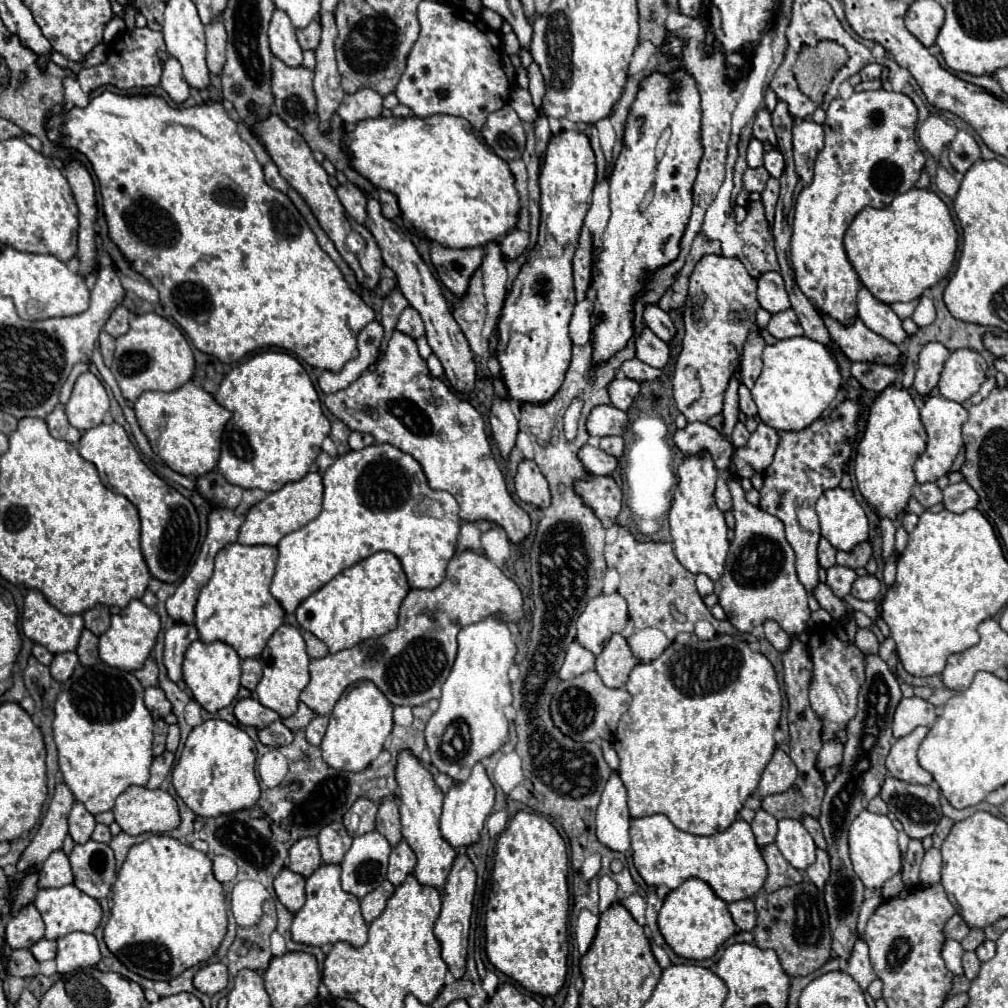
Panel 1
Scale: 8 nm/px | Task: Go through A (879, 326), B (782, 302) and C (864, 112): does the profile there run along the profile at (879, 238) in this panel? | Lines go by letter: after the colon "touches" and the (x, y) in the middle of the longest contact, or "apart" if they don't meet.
A: touches (874, 296)
B: apart
C: touches (852, 221)

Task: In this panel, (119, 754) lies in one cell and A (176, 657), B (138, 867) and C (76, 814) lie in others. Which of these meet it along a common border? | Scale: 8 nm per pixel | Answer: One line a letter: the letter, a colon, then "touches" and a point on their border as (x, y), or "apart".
A: apart
B: apart
C: touches (85, 808)

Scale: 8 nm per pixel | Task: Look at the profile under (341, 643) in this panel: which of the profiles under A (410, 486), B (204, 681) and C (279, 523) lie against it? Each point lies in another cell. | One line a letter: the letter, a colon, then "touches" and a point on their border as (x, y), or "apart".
A: touches (354, 564)
B: apart
C: apart

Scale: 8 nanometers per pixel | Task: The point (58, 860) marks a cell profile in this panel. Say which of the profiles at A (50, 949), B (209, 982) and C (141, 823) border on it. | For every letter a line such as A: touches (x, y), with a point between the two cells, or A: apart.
A: apart
B: apart
C: apart

